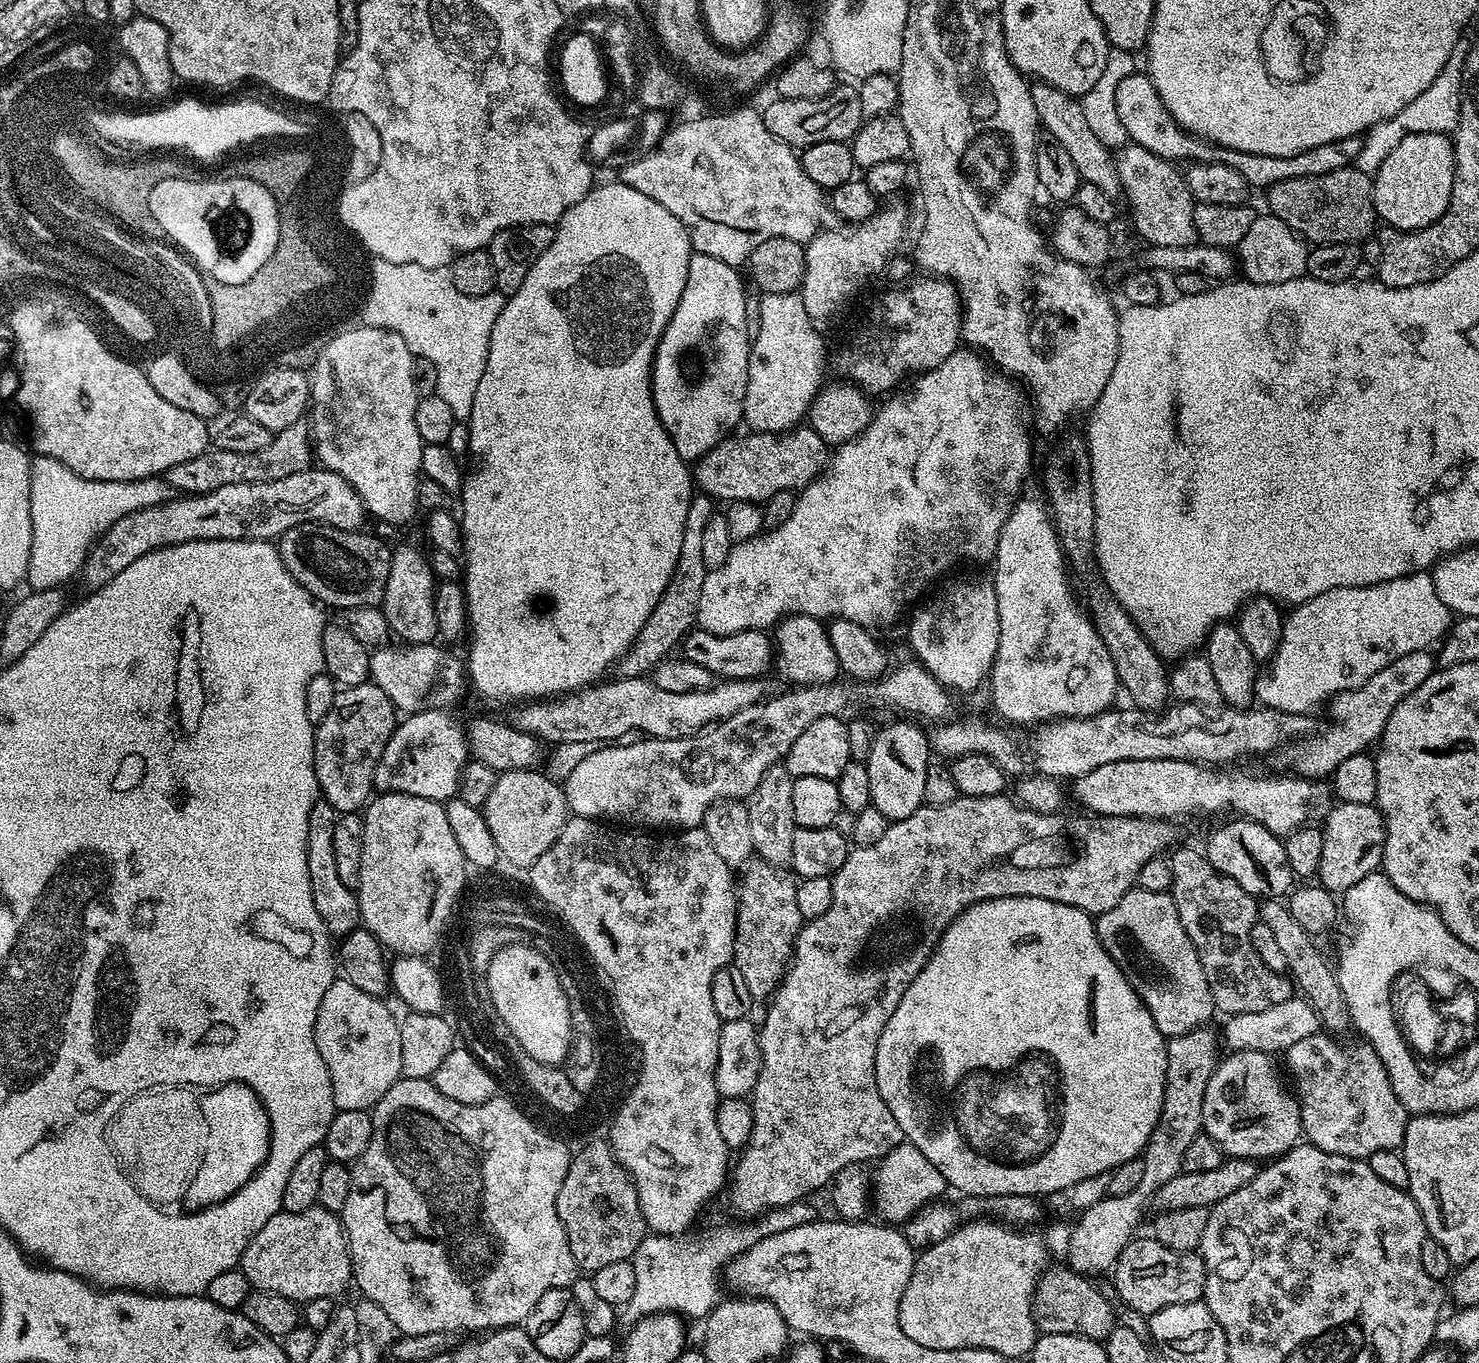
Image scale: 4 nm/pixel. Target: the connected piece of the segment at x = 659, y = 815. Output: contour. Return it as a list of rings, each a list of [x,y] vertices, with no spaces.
[[[919,662],[911,663],[904,664],[901,668],[893,667],[871,686],[864,682],[856,682],[851,684],[851,688],[848,684],[831,682],[796,686],[788,690],[792,692],[784,692],[781,696],[769,695],[759,704],[711,725],[699,734],[679,736],[673,740],[636,738],[640,740],[634,741],[633,744],[616,742],[611,746],[597,747],[590,755],[582,758],[569,774],[568,780],[563,781],[568,811],[573,817],[585,816],[587,820],[619,822],[624,826],[641,824],[644,827],[641,829],[644,830],[699,828],[704,823],[706,810],[712,804],[736,802],[739,801],[736,800],[739,796],[740,799],[747,798],[754,786],[758,786],[758,778],[762,778],[762,774],[770,765],[783,761],[790,746],[794,746],[794,738],[798,738],[798,734],[802,734],[802,730],[806,730],[810,722],[818,722],[818,718],[827,716],[840,716],[843,708],[852,699],[876,699],[880,704],[897,704],[902,711],[909,712],[908,716],[912,718],[921,716],[924,720],[932,720],[931,722],[947,721],[953,715],[952,704],[948,701],[949,693],[937,684],[934,677]]]

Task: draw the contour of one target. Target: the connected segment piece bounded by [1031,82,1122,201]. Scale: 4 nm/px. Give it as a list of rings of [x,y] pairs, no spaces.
[[[1033,83],[1031,90],[1034,110],[1040,119],[1041,129],[1058,142],[1062,142],[1063,148],[1070,153],[1070,158],[1074,162],[1074,172],[1078,173],[1087,183],[1098,186],[1098,190],[1110,194],[1112,200],[1119,201],[1122,193],[1113,153],[1090,130],[1081,101],[1071,96],[1069,92],[1052,88],[1049,84]]]

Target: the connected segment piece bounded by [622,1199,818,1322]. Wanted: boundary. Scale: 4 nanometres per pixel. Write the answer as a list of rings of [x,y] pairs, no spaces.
[[[807,1199],[796,1200],[793,1204],[787,1204],[784,1208],[771,1208],[769,1212],[761,1212],[760,1215],[755,1218],[748,1218],[743,1222],[740,1222],[744,1224],[728,1224],[725,1228],[716,1228],[709,1234],[708,1240],[704,1236],[698,1237],[697,1240],[684,1240],[688,1238],[681,1238],[680,1236],[662,1236],[659,1234],[645,1235],[643,1242],[638,1246],[638,1250],[634,1250],[634,1254],[632,1255],[631,1262],[634,1266],[634,1298],[630,1298],[630,1302],[623,1305],[623,1319],[625,1316],[625,1318],[628,1319],[628,1322],[635,1322],[642,1319],[644,1316],[650,1316],[661,1312],[677,1313],[684,1318],[688,1318],[688,1316],[700,1316],[699,1318],[707,1317],[708,1313],[716,1307],[718,1301],[721,1299],[722,1293],[720,1293],[720,1284],[722,1288],[722,1269],[727,1265],[728,1261],[733,1260],[738,1254],[745,1252],[750,1246],[754,1246],[754,1242],[758,1242],[763,1236],[778,1234],[782,1230],[790,1230],[794,1226],[806,1226],[810,1221],[817,1219],[818,1212],[816,1212],[815,1206],[808,1203],[809,1201]]]

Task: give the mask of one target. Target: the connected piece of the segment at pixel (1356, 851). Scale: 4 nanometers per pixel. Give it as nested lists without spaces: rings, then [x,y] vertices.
[[[1337,803],[1323,817],[1322,856],[1318,880],[1333,894],[1343,894],[1354,882],[1377,871],[1384,858],[1384,819],[1375,804]]]

